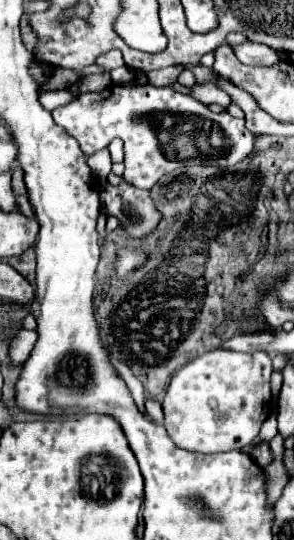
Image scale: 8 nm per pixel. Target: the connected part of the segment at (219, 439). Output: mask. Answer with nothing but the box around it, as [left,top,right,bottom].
[164,350,272,452]

